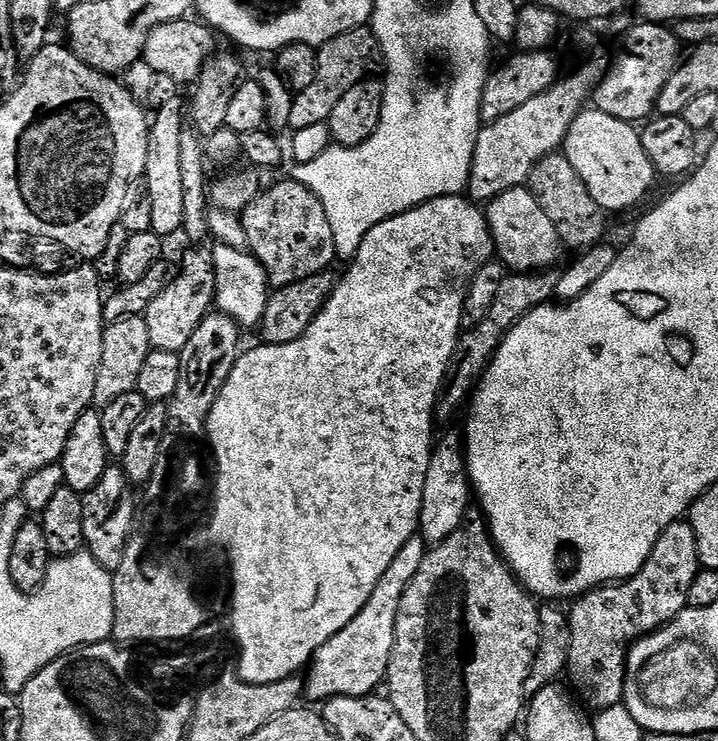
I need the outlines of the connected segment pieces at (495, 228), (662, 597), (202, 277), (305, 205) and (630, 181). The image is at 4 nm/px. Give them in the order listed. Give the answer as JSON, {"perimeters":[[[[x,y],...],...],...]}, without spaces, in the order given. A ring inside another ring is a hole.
{"perimeters":[[[[527,187],[511,188],[498,194],[498,198],[487,201],[486,215],[488,229],[492,231],[493,251],[507,269],[516,272],[549,269],[559,250],[562,250],[562,243],[559,234],[555,232],[554,224],[538,206],[534,195]]],[[[681,518],[666,526],[646,562],[627,580],[575,597],[576,605],[567,613],[570,640],[566,676],[576,687],[575,695],[589,709],[615,709],[623,701],[628,649],[688,607],[690,582],[701,570],[694,530],[687,519]]],[[[192,250],[180,260],[180,269],[175,269],[174,275],[169,279],[166,290],[150,302],[150,306],[144,311],[146,330],[150,330],[150,342],[153,348],[158,350],[170,350],[180,352],[190,342],[194,330],[213,311],[216,302],[216,279],[212,269],[211,259],[204,256],[200,250]]],[[[285,178],[281,184],[272,184],[254,197],[242,211],[248,248],[256,261],[264,267],[268,275],[268,283],[273,289],[285,288],[307,276],[325,271],[331,260],[337,259],[334,246],[334,234],[330,230],[330,218],[326,218],[326,210],[320,199],[297,180]]],[[[594,106],[585,107],[574,118],[562,145],[562,153],[574,166],[586,189],[605,213],[624,212],[643,202],[652,183],[658,180],[656,168],[642,150],[640,134],[635,123],[610,118]]]]}

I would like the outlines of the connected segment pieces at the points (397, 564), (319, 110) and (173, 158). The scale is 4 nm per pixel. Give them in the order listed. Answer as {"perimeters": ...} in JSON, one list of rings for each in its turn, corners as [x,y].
{"perimeters":[[[[417,534],[398,550],[394,562],[386,569],[386,574],[378,578],[378,586],[374,586],[374,594],[362,606],[362,610],[347,624],[330,642],[326,642],[310,661],[306,675],[307,699],[323,702],[332,696],[367,696],[375,693],[376,688],[385,683],[388,675],[388,663],[394,646],[394,630],[400,609],[402,594],[406,594],[406,586],[410,586],[410,578],[422,566],[422,558],[426,551],[424,537]]],[[[371,27],[355,28],[346,34],[338,34],[338,38],[330,38],[320,45],[316,57],[318,58],[318,74],[311,86],[306,90],[295,93],[295,100],[291,107],[288,128],[292,132],[306,130],[306,126],[327,124],[334,106],[344,97],[346,90],[354,86],[359,80],[365,79],[375,68],[382,64],[380,43],[372,32]]],[[[181,95],[165,97],[156,116],[149,123],[146,152],[146,170],[143,174],[144,183],[150,194],[150,220],[152,232],[167,239],[183,229],[183,189],[182,166],[179,165],[179,147],[181,134],[186,126],[186,102]]]]}

